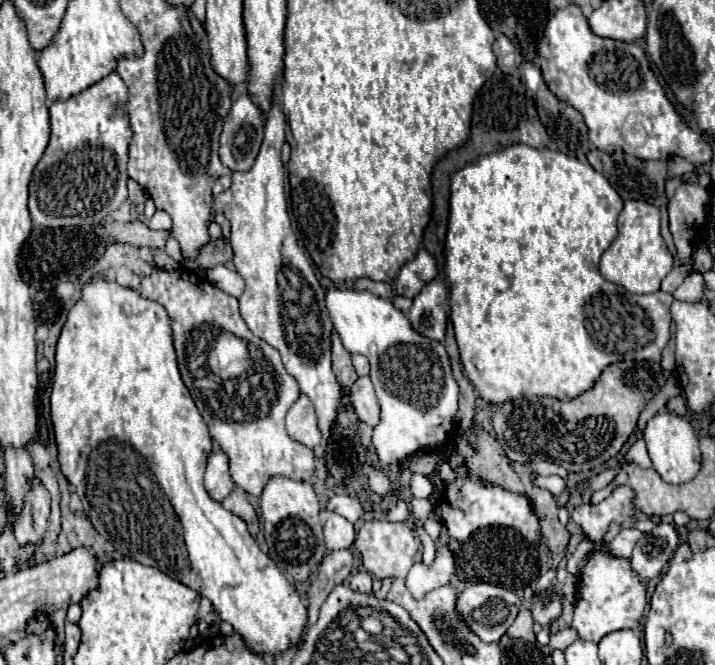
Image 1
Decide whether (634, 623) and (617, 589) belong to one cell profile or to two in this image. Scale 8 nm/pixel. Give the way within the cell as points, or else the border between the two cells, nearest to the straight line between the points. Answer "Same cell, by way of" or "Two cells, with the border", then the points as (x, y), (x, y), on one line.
Same cell, by way of (618, 612)

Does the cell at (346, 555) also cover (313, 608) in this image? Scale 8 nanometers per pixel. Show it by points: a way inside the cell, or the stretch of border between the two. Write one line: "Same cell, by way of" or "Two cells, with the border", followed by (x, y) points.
Same cell, by way of (321, 576)

